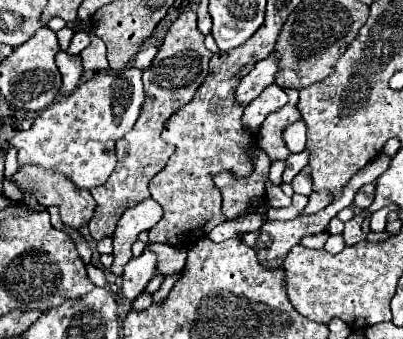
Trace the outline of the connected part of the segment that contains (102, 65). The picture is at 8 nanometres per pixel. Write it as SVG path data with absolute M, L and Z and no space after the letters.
M87 30L87 34L91 34L91 44L89 48L85 48L81 52L83 58L83 68L85 72L99 72L99 70L107 70L107 56L105 56L105 44L101 38L97 38L93 34L93 30Z

